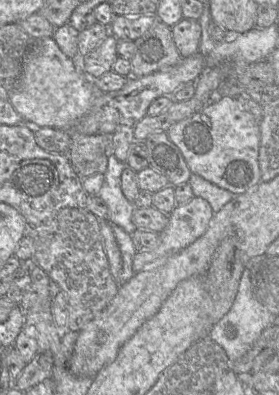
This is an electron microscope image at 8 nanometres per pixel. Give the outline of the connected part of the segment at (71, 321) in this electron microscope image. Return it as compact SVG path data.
M63 208L59 210L55 215L53 215L51 218L49 218L47 221L44 221L42 224L38 226L32 226L32 225L26 224L26 227L25 227L24 236L30 237L34 243L35 251L33 255L33 260L41 269L43 269L46 272L49 278L59 286L61 291L66 294L68 320L67 320L67 325L65 330L68 330L68 331L72 331L72 332L81 331L91 320L97 317L106 308L109 302L117 294L117 291L119 288L117 281L114 280L114 278L112 277L110 273L109 262L105 253L103 239L100 233L100 224L101 224L101 221L87 209Z

